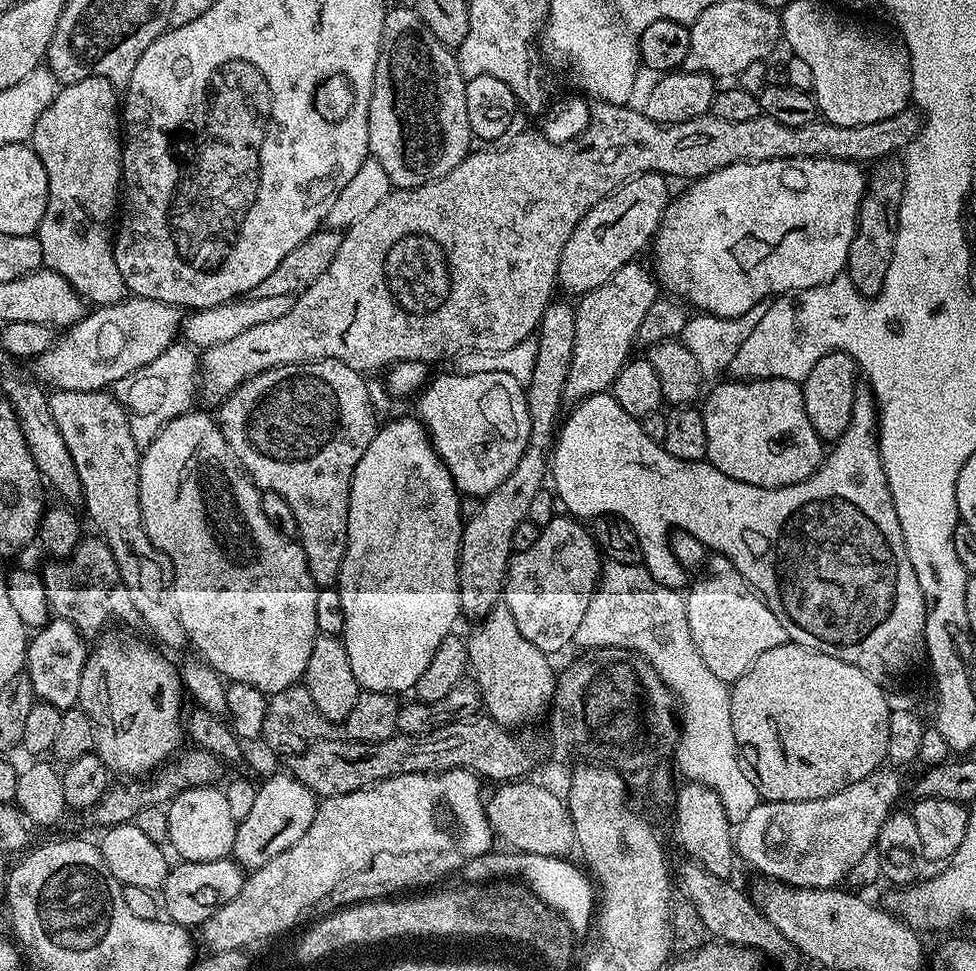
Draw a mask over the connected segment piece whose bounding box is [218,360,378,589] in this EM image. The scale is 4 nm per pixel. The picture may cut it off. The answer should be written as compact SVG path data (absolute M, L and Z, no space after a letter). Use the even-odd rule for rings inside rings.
M337 360L291 364L259 372L238 386L219 405L218 423L228 448L240 461L248 479L265 492L282 494L298 522L298 543L308 559L308 569L317 589L333 587L340 579L342 558L348 541L350 482L358 458L366 454L378 427L377 409L370 402L368 380Z

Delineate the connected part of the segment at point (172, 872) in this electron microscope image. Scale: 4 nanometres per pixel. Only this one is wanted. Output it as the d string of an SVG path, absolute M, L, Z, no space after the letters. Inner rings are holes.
M231 858L214 862L186 860L177 865L177 868L176 865L169 867L162 889L162 908L173 924L203 926L215 912L226 906L226 902L230 902L230 898L236 897L244 885L245 869Z

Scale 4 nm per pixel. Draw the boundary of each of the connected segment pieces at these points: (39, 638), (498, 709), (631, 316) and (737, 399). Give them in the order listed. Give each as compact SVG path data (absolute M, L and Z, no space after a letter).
M59 618L49 619L42 628L35 629L28 642L26 675L34 686L37 701L44 701L61 710L75 708L80 703L82 670L90 651L85 637L70 622Z
M502 602L473 624L476 625L472 633L466 636L468 666L471 675L476 675L474 683L480 691L483 711L509 730L519 729L519 724L528 724L540 715L543 717L556 692L557 673L552 672L549 653L538 650L534 642L522 638L522 630L514 623L514 614L510 614Z
M633 262L622 265L602 286L575 301L574 354L570 354L570 370L566 370L565 401L579 402L611 389L614 378L633 355L638 326L642 326L642 318L654 306L657 295L655 275L640 262Z
M732 378L729 381L729 384L717 383L717 388L709 396L707 393L702 400L708 447L707 463L738 482L750 482L750 486L763 488L790 486L815 474L824 461L826 444L816 433L814 426L810 426L810 418L806 418L803 387L795 380L782 378L768 380Z

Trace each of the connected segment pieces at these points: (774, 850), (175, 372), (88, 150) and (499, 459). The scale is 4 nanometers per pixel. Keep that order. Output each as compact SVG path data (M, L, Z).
M881 766L862 778L862 782L854 782L846 786L846 790L838 790L826 798L764 800L756 803L735 829L735 855L741 861L744 859L754 871L768 876L764 878L772 882L791 884L793 888L837 887L852 868L858 866L858 862L862 862L862 858L875 849L880 824L886 822L886 818L897 807L896 799L904 784L896 772L899 771L895 767Z
M180 342L170 345L154 358L154 362L146 362L142 370L134 370L134 374L126 374L126 378L119 380L114 385L114 395L116 401L128 410L134 442L147 446L170 421L193 407L192 399L198 396L197 353Z
M91 76L73 84L63 85L54 102L42 110L42 118L34 126L30 147L38 154L48 175L46 214L40 223L40 245L43 267L62 274L81 300L92 306L117 304L129 295L118 262L112 253L114 217L118 212L118 197L122 192L122 120L118 115L118 90L106 78Z
M479 372L469 376L451 374L429 379L419 393L419 419L428 430L428 438L432 441L443 467L452 475L456 491L465 496L489 496L506 478L510 478L510 470L518 466L518 458L529 442L530 416L526 388L521 381L510 378L510 374L501 372Z

